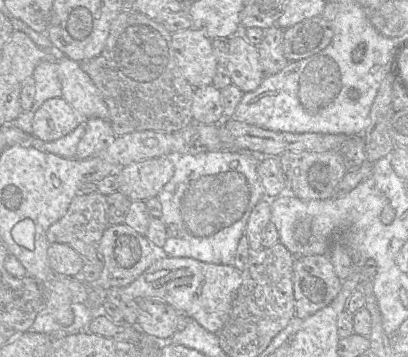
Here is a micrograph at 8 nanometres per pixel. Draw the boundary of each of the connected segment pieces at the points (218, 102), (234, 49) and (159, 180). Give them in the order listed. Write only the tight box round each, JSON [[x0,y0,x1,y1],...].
[[192,85,223,124],[226,33,265,93],[119,156,174,201]]

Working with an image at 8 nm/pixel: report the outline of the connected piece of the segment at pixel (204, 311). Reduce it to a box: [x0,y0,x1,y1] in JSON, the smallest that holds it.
[116,254,241,334]

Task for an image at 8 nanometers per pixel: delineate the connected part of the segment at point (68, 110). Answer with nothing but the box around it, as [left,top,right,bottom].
[32,97,83,142]

